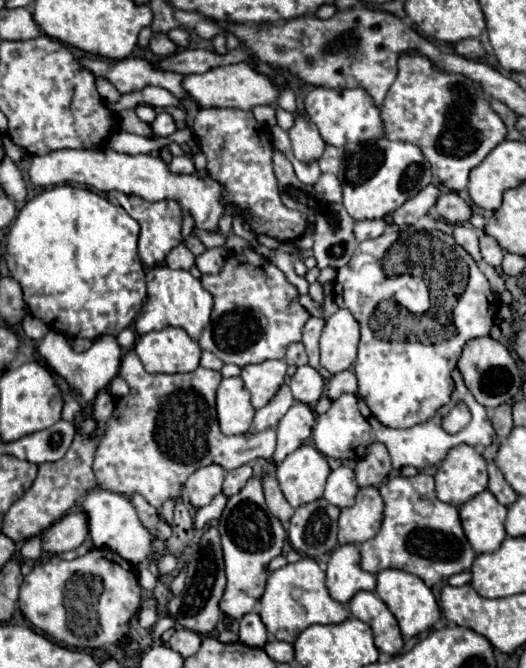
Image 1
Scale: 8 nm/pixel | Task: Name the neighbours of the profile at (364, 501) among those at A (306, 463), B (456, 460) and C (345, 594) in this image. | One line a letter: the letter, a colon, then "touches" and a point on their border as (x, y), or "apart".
A: apart
B: apart
C: touches (348, 543)

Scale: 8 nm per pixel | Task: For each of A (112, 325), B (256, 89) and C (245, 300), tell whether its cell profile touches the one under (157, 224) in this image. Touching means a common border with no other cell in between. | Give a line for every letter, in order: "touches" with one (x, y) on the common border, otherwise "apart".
A: touches (135, 221)
B: apart
C: apart

